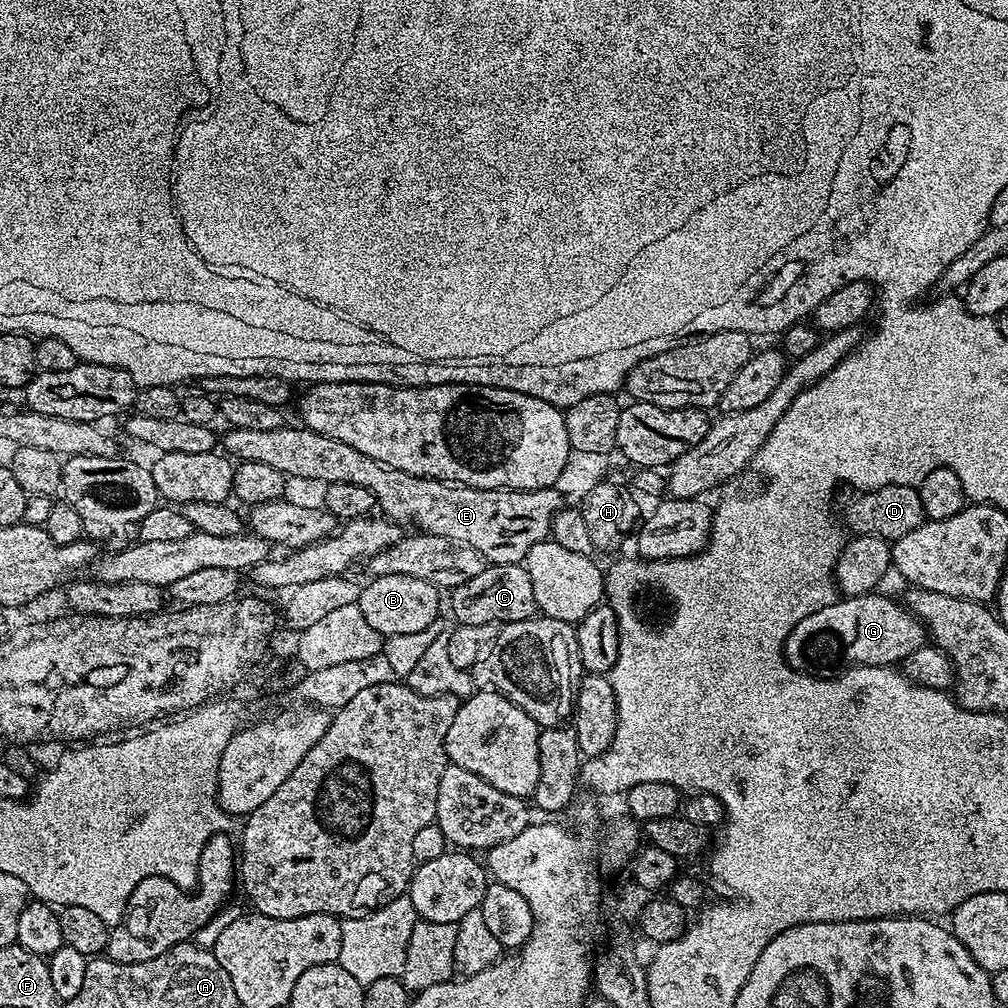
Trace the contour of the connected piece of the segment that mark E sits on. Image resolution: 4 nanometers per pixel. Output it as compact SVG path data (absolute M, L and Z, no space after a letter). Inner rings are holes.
M285 426L278 430L242 430L229 427L228 433L222 436L222 448L229 457L237 461L266 462L266 466L274 466L286 478L297 476L300 480L321 480L327 486L334 482L354 482L358 486L366 486L370 494L374 494L376 508L387 519L401 525L413 524L413 529L430 536L450 538L459 544L474 546L478 554L484 556L488 564L519 564L538 542L549 539L552 531L552 519L562 507L560 496L555 487L542 490L514 490L513 488L466 488L462 484L446 484L442 480L406 474L397 468L386 466L366 454L362 450L354 450L354 446L346 446L346 442L338 442L334 438L326 438L314 430L303 426L291 428Z

